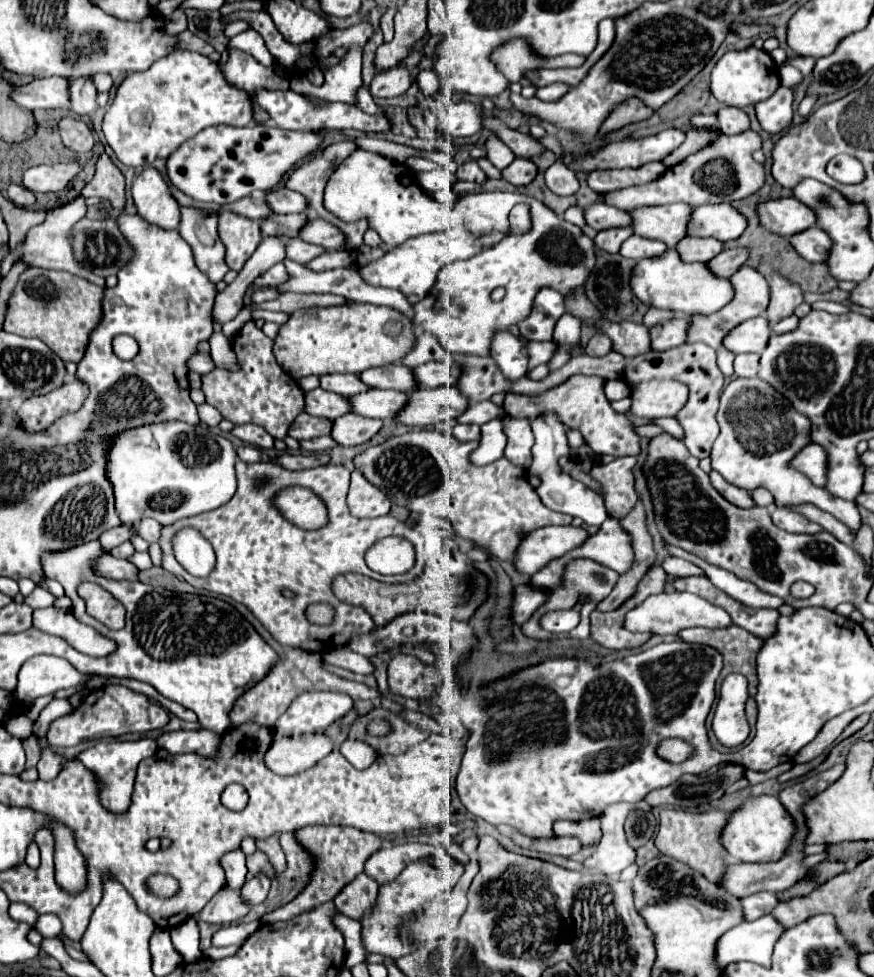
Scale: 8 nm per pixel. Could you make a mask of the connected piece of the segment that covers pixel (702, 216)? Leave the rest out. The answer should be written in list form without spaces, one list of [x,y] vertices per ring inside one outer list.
[[[731,204],[717,206],[697,206],[689,218],[687,236],[697,238],[717,238],[721,242],[735,240],[745,230],[745,218]]]

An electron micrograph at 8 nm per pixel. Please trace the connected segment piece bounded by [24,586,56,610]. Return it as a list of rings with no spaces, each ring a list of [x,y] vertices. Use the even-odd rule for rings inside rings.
[[[37,586],[30,595],[25,597],[24,603],[34,610],[38,608],[45,608],[45,606],[53,606],[53,602],[55,600],[55,596],[47,590]]]

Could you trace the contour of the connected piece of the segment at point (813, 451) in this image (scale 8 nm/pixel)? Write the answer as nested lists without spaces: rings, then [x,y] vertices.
[[[807,444],[801,454],[797,454],[791,462],[791,468],[797,468],[805,474],[815,486],[825,486],[825,470],[827,470],[827,456],[819,444]]]

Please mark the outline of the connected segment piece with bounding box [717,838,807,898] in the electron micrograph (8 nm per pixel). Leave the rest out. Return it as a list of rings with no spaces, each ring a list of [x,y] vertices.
[[[793,838],[793,844],[785,850],[785,856],[777,862],[759,862],[759,864],[751,864],[751,862],[741,862],[741,864],[733,864],[733,866],[725,866],[725,872],[721,876],[721,880],[717,882],[717,886],[729,890],[733,896],[743,898],[761,890],[767,892],[781,892],[791,888],[797,880],[801,880],[807,874],[807,868],[801,864],[803,858],[803,846],[799,842],[799,838]]]

